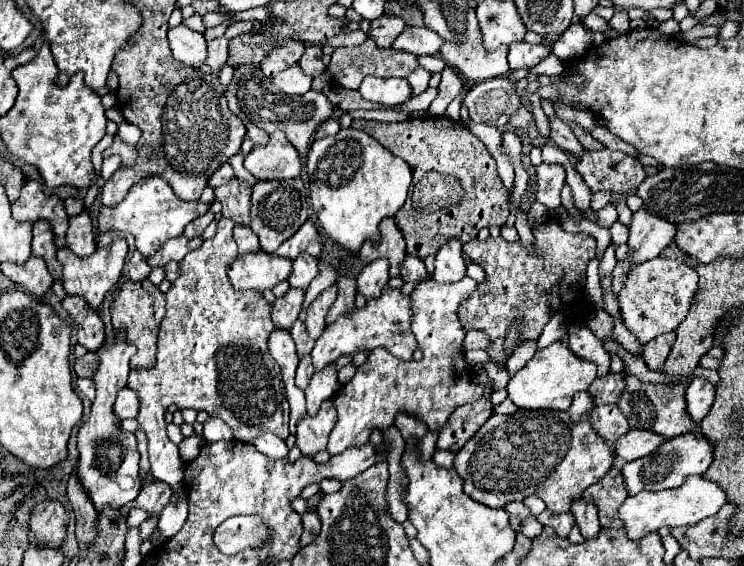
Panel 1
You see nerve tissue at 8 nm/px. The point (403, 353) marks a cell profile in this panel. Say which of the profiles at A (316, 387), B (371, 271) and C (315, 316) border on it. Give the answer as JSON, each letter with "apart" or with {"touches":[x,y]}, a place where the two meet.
{"A":{"touches":[325,366]},"B":{"touches":[380,294]},"C":{"touches":[321,332]}}

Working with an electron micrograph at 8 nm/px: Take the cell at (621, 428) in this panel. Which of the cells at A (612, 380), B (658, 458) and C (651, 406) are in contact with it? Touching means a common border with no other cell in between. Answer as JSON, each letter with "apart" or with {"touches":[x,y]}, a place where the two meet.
{"A":{"touches":[606,403]},"B":"apart","C":{"touches":[624,415]}}

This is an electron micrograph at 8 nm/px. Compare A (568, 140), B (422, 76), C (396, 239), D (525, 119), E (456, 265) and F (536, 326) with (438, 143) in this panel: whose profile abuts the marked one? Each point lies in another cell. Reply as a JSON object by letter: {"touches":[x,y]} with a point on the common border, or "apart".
{"A":"apart","B":"apart","C":{"touches":[401,233]},"D":"apart","E":{"touches":[449,240]},"F":{"touches":[469,240]}}

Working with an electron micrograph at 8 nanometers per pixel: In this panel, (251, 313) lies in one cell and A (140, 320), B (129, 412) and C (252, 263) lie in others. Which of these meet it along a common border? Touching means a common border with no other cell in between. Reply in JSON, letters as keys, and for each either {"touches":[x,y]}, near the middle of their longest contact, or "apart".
{"A":{"touches":[156,339]},"B":{"touches":[138,398]},"C":{"touches":[232,283]}}

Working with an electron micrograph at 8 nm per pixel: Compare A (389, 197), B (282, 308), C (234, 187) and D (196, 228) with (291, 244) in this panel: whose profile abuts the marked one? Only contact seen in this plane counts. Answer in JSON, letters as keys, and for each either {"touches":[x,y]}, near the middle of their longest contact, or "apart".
{"A":{"touches":[317,224]},"B":"apart","C":"apart","D":"apart"}

